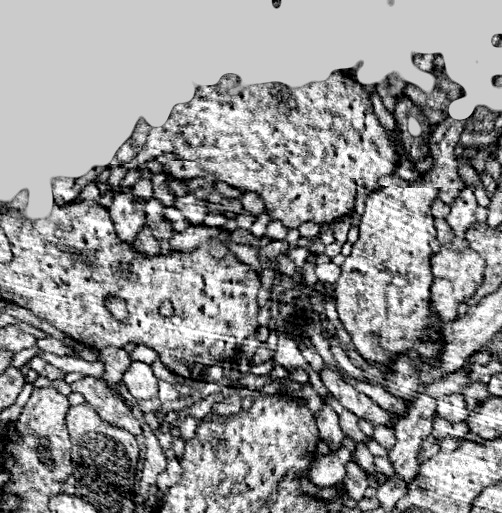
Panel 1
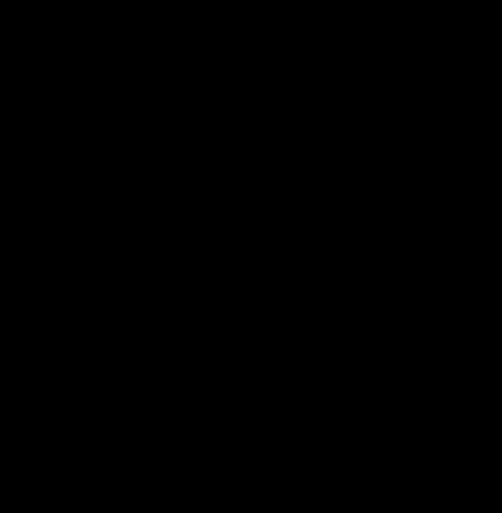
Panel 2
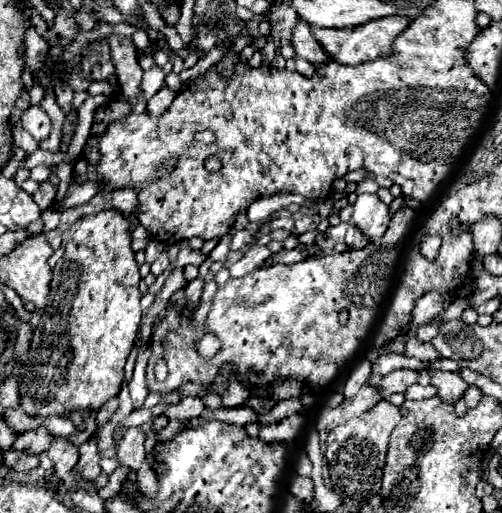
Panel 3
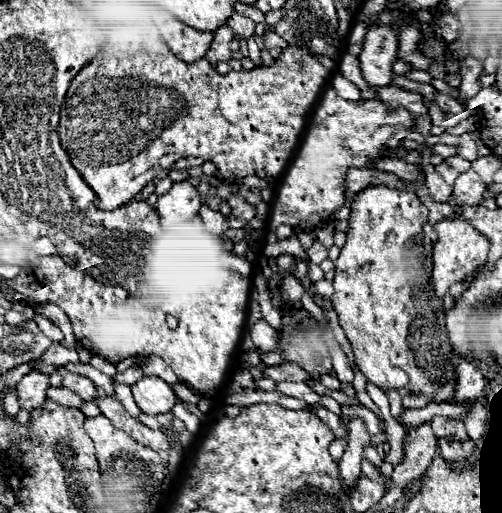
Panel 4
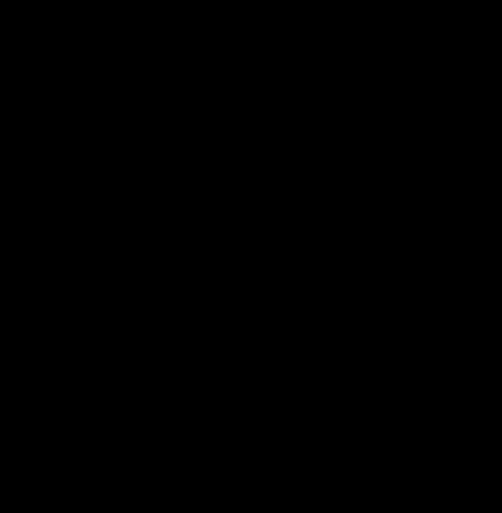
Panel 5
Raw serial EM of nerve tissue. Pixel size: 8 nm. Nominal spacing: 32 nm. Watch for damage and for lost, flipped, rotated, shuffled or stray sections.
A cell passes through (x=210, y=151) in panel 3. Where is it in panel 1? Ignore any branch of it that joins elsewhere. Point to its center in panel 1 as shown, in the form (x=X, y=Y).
(x=299, y=125)

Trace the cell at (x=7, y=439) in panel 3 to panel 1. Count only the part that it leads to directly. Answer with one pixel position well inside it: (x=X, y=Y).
(x=477, y=393)

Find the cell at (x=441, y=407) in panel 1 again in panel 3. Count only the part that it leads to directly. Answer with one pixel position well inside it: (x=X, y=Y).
(x=34, y=442)

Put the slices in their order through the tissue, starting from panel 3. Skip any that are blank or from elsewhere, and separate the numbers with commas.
3, 4, 1

